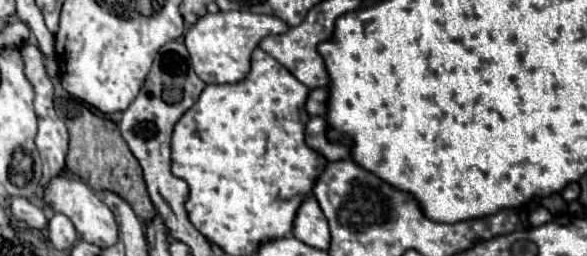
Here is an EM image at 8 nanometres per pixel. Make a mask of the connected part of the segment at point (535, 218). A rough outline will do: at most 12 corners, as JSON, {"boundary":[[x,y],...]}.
{"boundary":[[538,207],[530,214],[532,227],[553,220],[553,215],[544,207]]}

